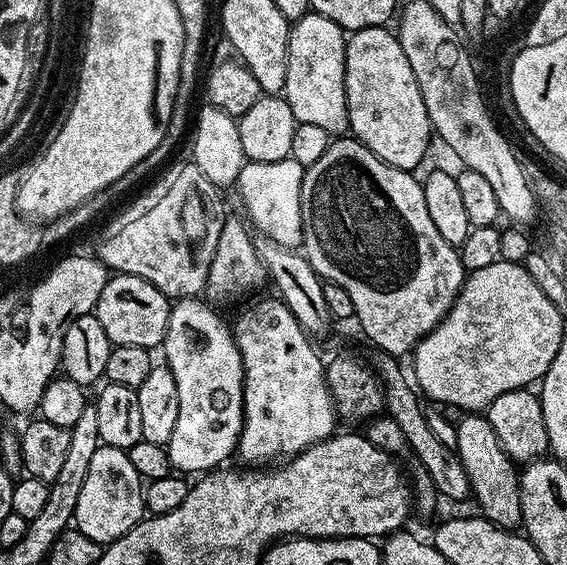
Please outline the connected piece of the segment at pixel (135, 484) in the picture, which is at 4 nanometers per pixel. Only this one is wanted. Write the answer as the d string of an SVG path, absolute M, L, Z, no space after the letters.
M107 446L94 450L94 458L90 458L90 470L86 470L86 478L82 482L82 494L78 494L75 531L86 534L86 538L101 546L113 544L145 519L144 490L145 485L138 470L134 470L134 465L130 463L127 451Z

